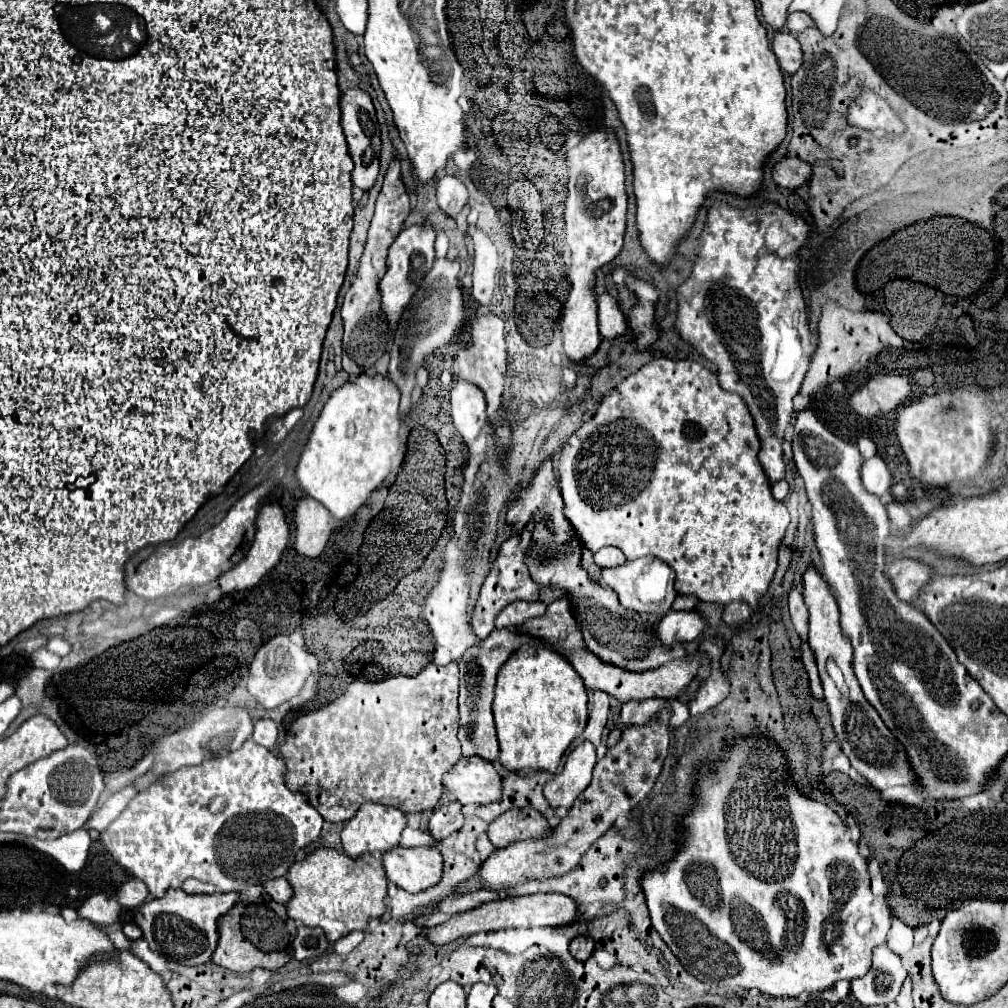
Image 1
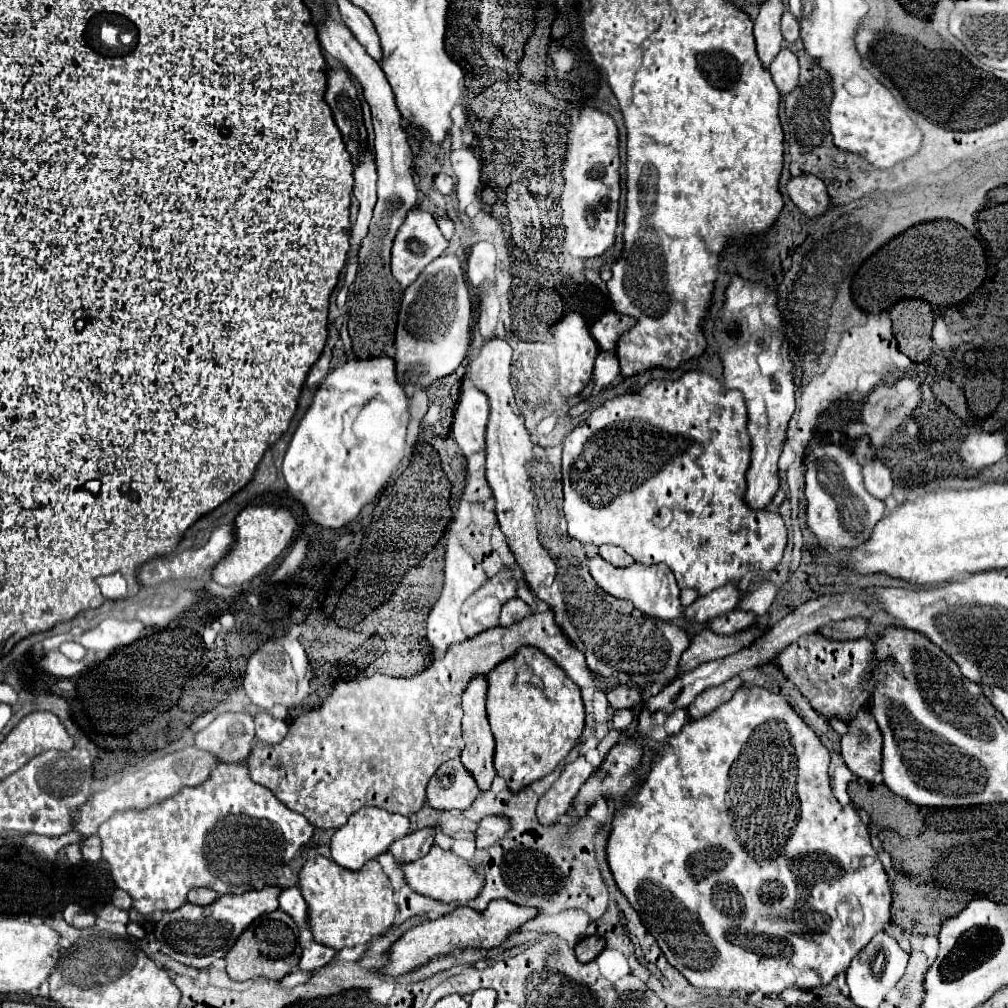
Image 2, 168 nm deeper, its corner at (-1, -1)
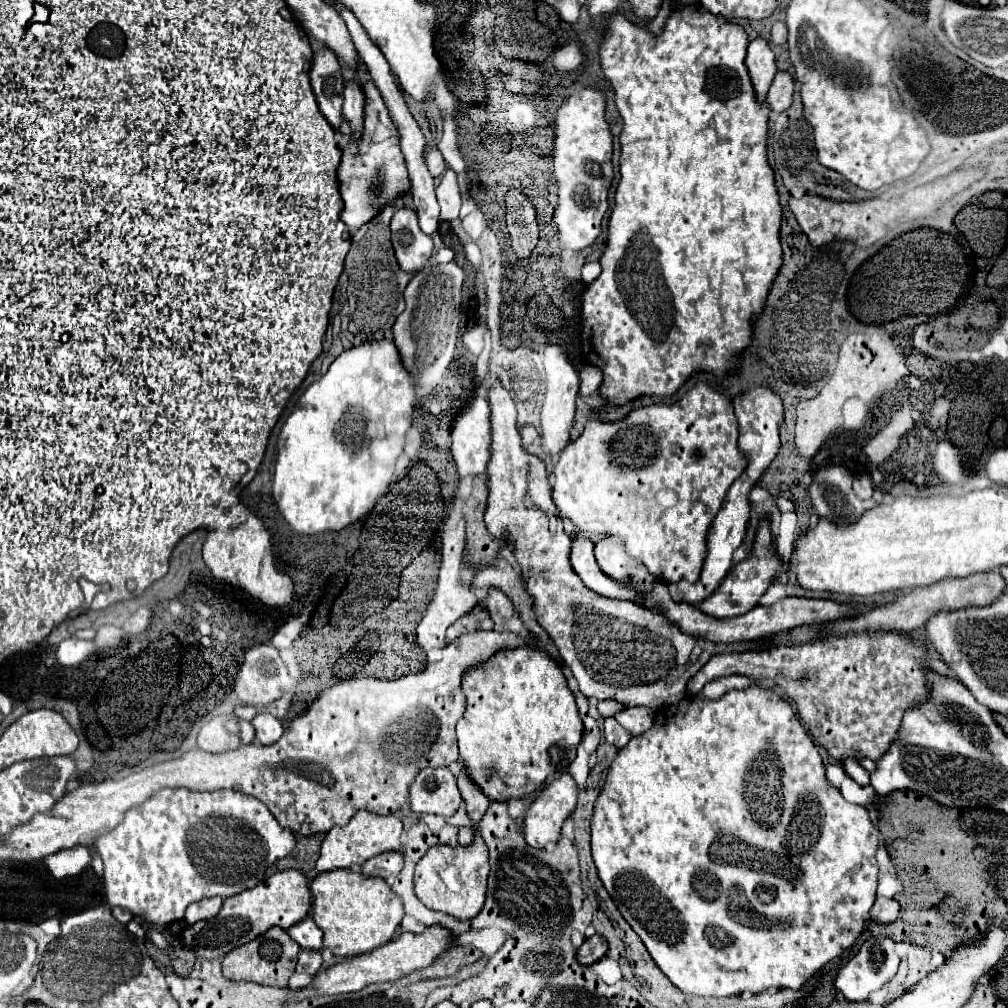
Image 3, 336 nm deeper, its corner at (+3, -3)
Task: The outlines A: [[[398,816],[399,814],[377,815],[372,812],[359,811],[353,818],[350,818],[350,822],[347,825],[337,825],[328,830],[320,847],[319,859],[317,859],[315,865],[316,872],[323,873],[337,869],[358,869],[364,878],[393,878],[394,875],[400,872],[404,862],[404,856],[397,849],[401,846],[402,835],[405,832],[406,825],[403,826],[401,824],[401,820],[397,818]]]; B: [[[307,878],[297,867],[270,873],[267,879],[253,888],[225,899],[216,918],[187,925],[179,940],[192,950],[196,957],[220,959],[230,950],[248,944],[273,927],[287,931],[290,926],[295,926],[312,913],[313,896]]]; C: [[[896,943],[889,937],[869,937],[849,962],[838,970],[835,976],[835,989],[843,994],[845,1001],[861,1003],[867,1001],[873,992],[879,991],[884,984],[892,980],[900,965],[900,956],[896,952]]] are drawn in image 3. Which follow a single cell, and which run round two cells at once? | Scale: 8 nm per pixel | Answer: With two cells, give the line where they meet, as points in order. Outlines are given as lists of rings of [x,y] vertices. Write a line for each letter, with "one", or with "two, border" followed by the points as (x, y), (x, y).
A: two, border (397, 851), (378, 853), (357, 868)
B: one
C: one

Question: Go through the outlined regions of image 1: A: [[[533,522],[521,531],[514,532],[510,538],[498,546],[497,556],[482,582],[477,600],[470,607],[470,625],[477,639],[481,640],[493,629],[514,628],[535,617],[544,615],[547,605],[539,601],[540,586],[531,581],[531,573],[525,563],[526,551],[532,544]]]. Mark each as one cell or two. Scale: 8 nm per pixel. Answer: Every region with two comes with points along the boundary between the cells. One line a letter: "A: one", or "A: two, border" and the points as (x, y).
A: two, border (538, 601), (512, 600), (495, 617), (495, 627)

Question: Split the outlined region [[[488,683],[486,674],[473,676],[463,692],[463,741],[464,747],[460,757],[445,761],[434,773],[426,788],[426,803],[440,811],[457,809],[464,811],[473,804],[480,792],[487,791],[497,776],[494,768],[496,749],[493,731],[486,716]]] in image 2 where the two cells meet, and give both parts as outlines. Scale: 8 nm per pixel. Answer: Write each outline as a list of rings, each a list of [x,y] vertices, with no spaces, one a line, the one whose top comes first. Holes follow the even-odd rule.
[[[486,674],[473,676],[463,692],[463,752],[460,754],[460,760],[465,766],[466,771],[477,781],[478,788],[482,791],[487,791],[492,785],[493,779],[497,776],[497,771],[494,768],[494,752],[496,749],[493,731],[489,724],[489,718],[486,716],[486,701],[487,701],[488,683]]]
[[[460,757],[452,758],[452,760],[441,764],[429,780],[429,785],[426,788],[426,803],[440,811],[449,811],[455,808],[463,812],[473,804],[477,796],[480,796],[480,792],[482,790],[478,788],[477,781],[469,771],[466,771]]]

